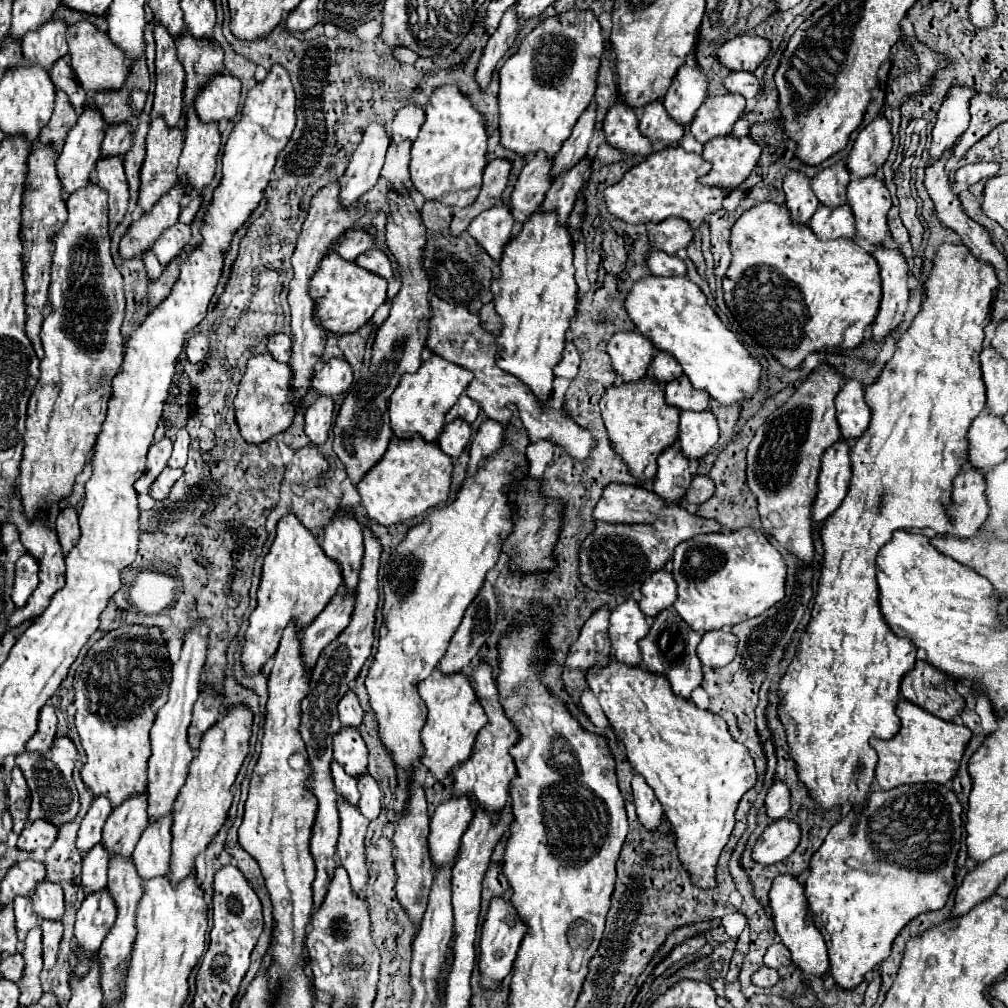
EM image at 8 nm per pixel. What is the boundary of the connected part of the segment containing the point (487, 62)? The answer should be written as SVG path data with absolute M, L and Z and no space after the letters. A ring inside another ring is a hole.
M514 4L514 8L510 6L510 10L506 10L506 14L502 16L500 26L490 36L490 40L488 40L484 52L482 52L482 58L480 58L480 64L478 64L478 70L476 70L476 78L478 78L480 88L488 86L496 64L514 46L518 32L520 32L520 22L518 22L516 4Z

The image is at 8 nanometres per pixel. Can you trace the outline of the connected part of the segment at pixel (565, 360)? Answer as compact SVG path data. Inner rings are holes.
M566 340L566 346L564 346L564 352L562 352L562 360L554 366L554 376L562 376L562 378L574 378L576 372L578 372L578 366L580 366L580 354L578 354L578 348Z

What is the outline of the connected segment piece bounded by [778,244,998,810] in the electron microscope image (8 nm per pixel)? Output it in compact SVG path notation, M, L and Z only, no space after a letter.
M942 244L926 282L928 300L898 342L898 348L886 362L882 374L866 388L872 420L850 452L854 476L848 494L820 532L826 554L812 620L778 686L778 716L788 734L790 756L794 758L798 776L808 786L810 796L826 810L848 800L856 806L864 804L878 762L870 738L890 740L900 730L900 718L894 710L900 680L914 668L916 646L910 638L898 638L882 618L882 610L878 608L876 556L896 530L930 526L936 532L946 534L954 524L948 512L954 490L952 482L966 466L966 434L970 422L986 408L986 386L982 382L978 356L982 352L984 326L990 322L996 288L998 278L992 266L976 260L966 246Z

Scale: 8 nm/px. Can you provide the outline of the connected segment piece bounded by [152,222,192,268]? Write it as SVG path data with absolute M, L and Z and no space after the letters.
M174 224L172 228L168 228L162 238L156 240L156 244L152 246L156 258L160 260L160 264L166 268L176 256L180 256L180 252L184 250L184 246L192 240L192 232L190 226L186 224Z

